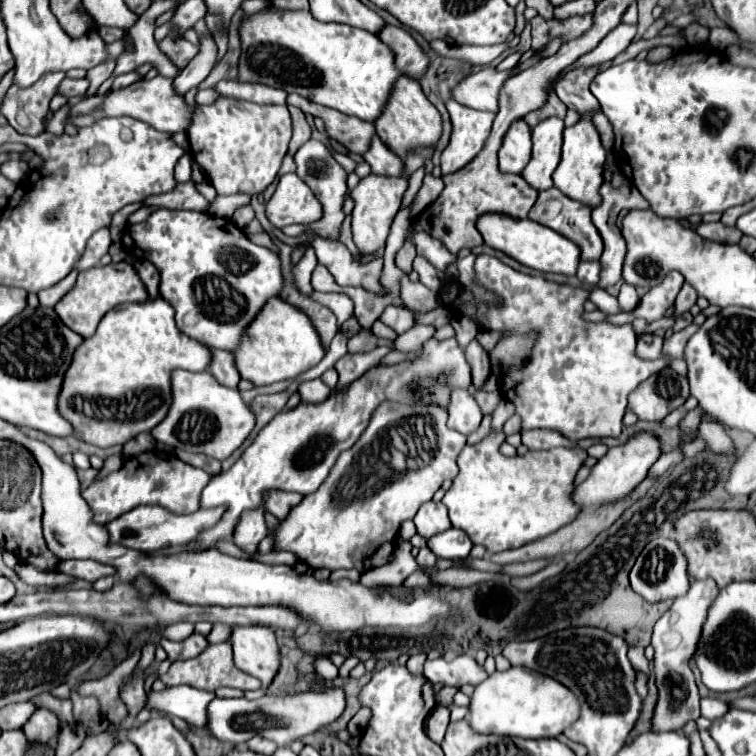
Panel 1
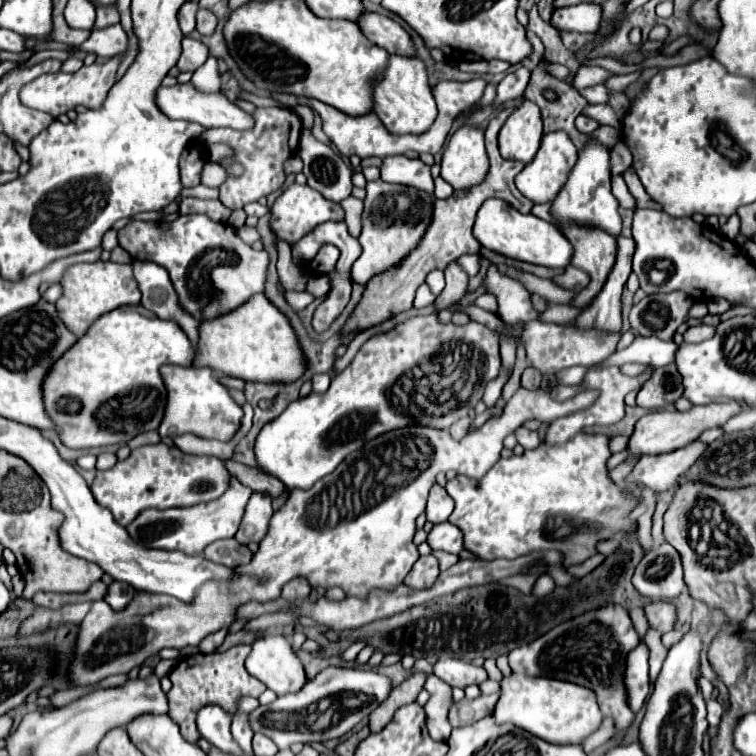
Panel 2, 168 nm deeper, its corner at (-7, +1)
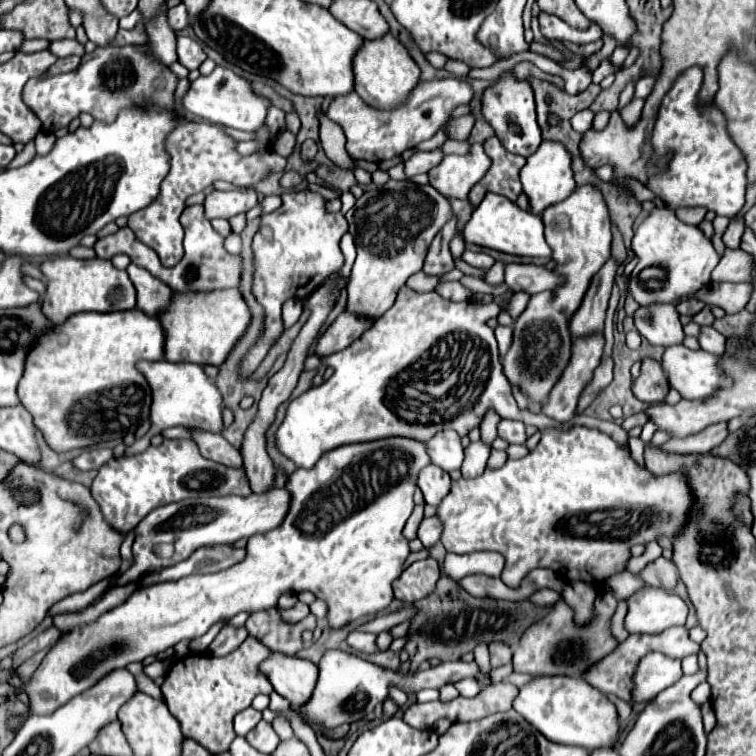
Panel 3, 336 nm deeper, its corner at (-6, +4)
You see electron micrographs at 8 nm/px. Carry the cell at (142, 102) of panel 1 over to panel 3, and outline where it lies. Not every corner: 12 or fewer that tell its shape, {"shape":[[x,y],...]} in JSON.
{"shape":[[217,66],[181,100],[207,122],[259,130],[271,102]]}

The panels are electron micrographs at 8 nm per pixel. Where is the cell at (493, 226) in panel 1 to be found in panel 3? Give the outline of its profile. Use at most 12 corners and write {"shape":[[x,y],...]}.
{"shape":[[487,194],[463,240],[513,256],[551,258],[543,220]]}

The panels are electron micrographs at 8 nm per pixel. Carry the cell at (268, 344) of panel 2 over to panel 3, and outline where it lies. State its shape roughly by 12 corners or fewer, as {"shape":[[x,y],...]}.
{"shape":[[237,288],[173,292],[165,360],[219,366],[249,324]]}

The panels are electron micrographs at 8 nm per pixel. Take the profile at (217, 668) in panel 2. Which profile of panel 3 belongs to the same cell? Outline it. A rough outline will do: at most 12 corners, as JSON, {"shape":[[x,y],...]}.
{"shape":[[271,650],[175,662],[161,690],[184,737],[229,750],[235,714],[273,690]]}

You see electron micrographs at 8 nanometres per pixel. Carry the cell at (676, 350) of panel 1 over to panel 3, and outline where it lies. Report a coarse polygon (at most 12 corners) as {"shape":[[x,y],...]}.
{"shape":[[703,326],[699,344],[705,352],[723,354],[727,338]]}

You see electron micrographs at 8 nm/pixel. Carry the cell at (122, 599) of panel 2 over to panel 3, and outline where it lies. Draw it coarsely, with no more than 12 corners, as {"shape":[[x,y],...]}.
{"shape":[[209,546],[189,560],[143,576],[143,586],[211,574],[245,558],[243,548]]}

